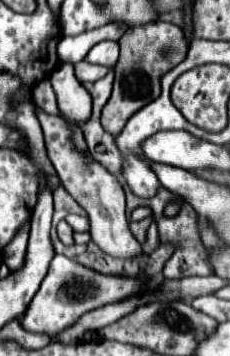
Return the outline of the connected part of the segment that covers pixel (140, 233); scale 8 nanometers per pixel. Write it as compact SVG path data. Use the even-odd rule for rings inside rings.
M153 215L151 217L147 217L147 219L143 219L143 221L139 221L139 223L131 223L131 231L133 231L133 235L143 243L145 241L145 233L147 233L147 227L153 223Z

